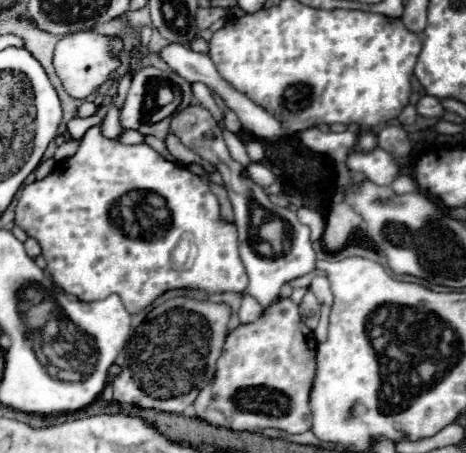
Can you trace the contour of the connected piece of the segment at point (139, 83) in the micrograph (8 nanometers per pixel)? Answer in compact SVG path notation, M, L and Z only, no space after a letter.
M142 67L134 73L124 107L120 109L120 125L124 129L134 129L142 135L156 135L164 139L166 133L170 131L172 117L190 105L190 97L192 97L192 85L186 79L182 79L176 71Z

